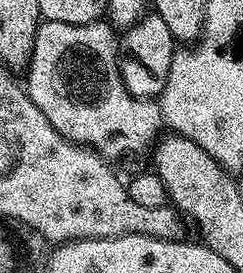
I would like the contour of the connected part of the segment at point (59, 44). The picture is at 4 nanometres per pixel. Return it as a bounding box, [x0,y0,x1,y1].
[25,20,164,162]

